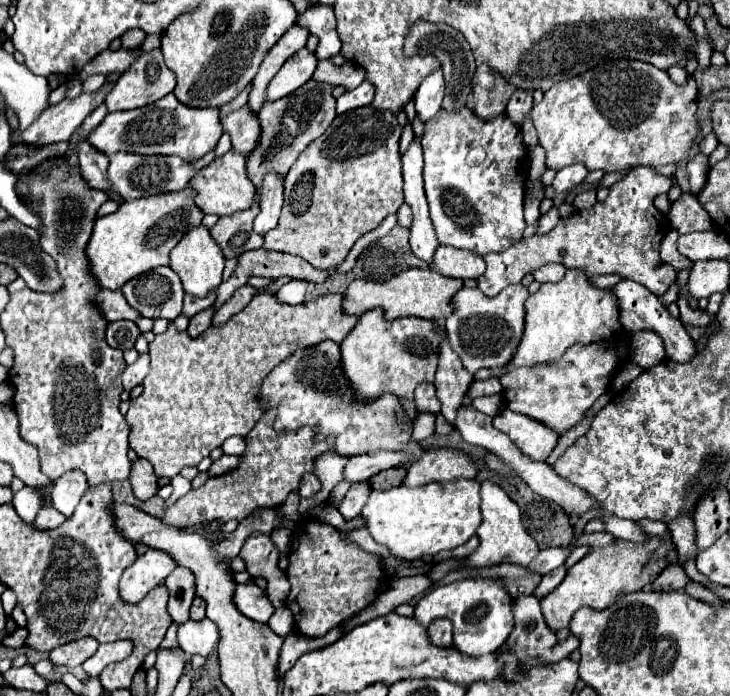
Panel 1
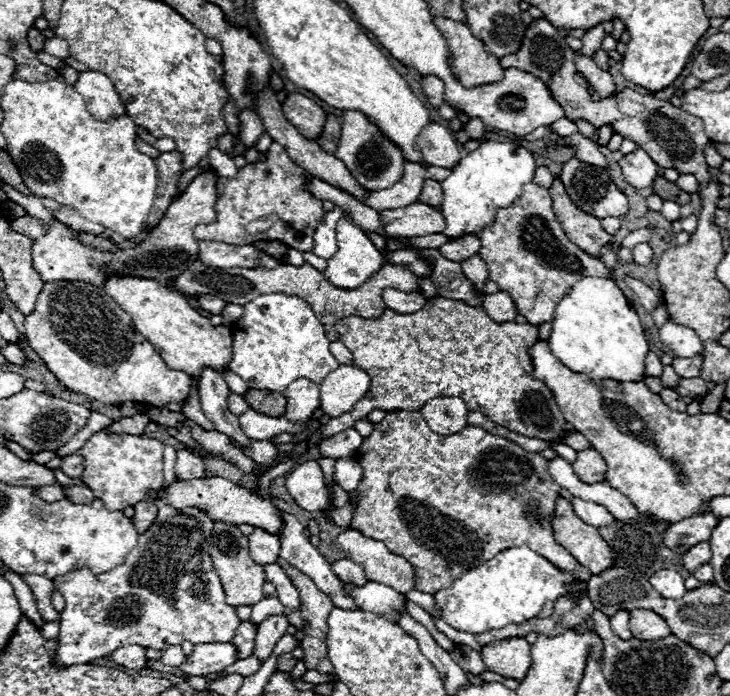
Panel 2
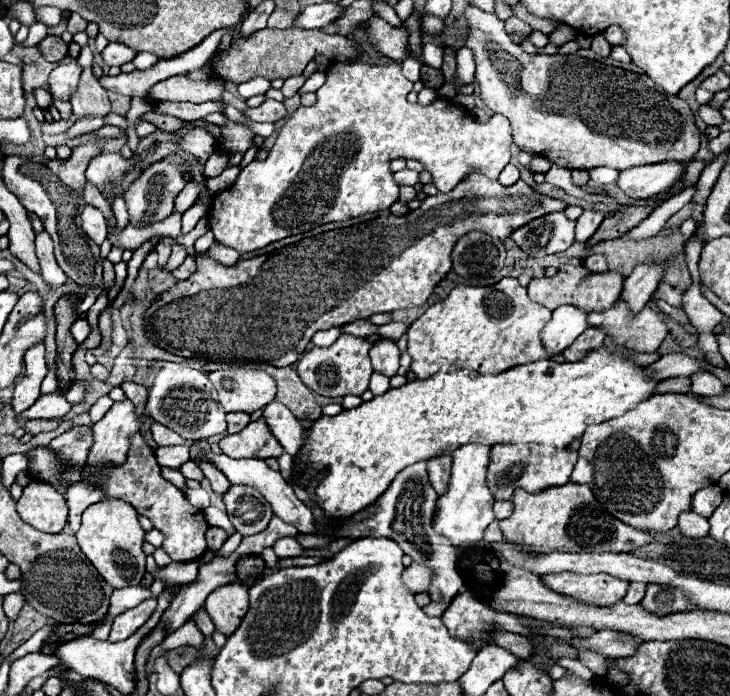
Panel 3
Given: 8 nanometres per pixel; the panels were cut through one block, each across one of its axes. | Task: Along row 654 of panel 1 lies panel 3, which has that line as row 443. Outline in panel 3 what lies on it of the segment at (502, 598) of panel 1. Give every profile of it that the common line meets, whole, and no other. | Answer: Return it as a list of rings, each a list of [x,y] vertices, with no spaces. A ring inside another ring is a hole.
[[[480,442],[464,444],[452,452],[450,488],[444,496],[438,498],[438,508],[434,514],[434,530],[446,536],[454,546],[480,542],[484,528],[494,520],[494,512],[492,512],[494,498],[486,488],[488,452],[490,452],[490,446]]]

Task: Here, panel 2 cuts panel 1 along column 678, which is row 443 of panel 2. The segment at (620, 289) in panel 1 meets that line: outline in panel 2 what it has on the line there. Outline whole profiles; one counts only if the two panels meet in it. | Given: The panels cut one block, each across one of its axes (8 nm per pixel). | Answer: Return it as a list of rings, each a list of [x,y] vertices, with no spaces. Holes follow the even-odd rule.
[[[348,428],[328,440],[322,440],[320,442],[320,452],[324,458],[344,458],[344,456],[354,456],[354,452],[360,448],[362,444],[362,436],[354,430],[354,428]]]

